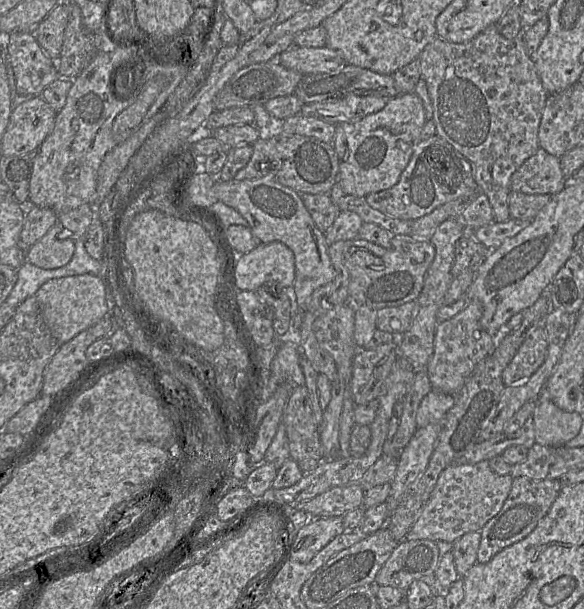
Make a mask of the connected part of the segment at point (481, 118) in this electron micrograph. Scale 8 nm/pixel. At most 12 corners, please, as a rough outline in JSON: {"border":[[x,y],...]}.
{"border":[[522,34],[437,36],[420,78],[436,134],[494,222],[540,147],[548,96]]}

